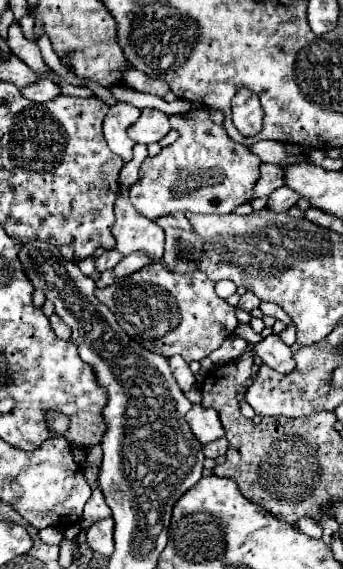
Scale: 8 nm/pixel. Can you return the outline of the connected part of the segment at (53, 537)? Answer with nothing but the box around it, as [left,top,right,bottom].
[38,527,64,545]

